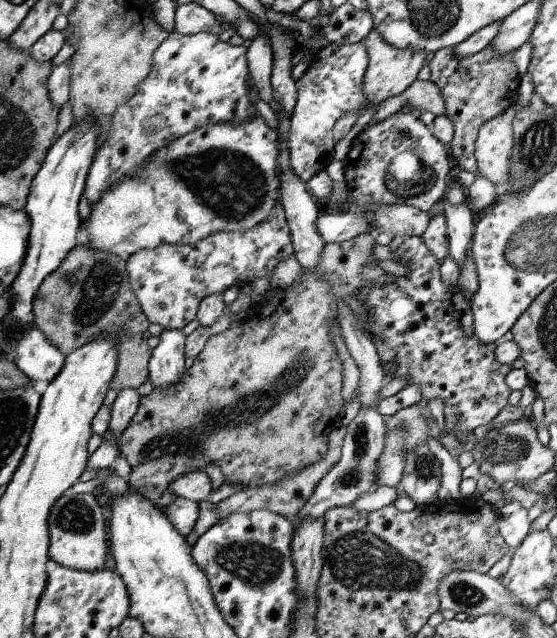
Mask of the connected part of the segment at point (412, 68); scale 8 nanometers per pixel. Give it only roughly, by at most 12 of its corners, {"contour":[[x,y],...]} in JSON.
{"contour":[[376,30],[363,44],[368,106],[335,144],[343,162],[380,102],[397,96],[429,63],[426,50],[394,48]]}

